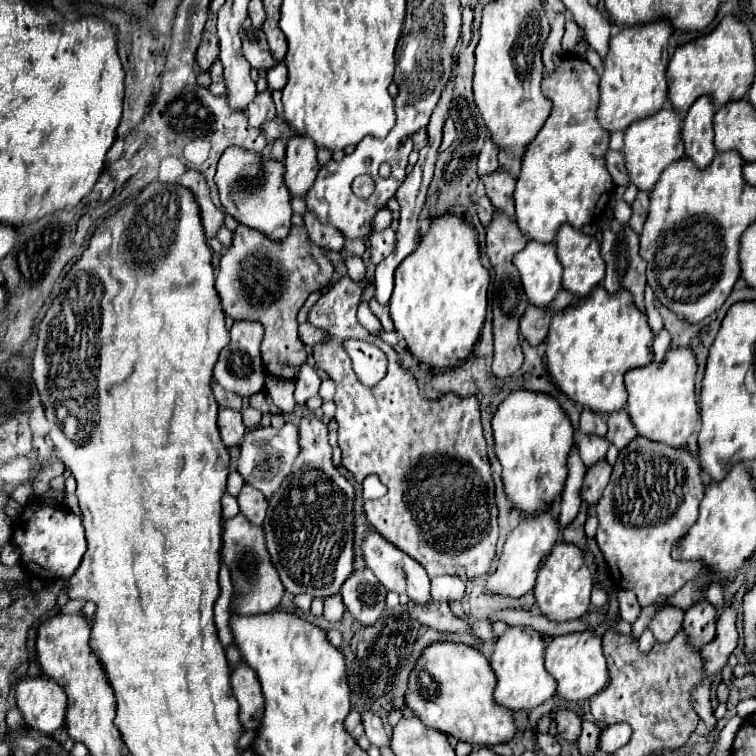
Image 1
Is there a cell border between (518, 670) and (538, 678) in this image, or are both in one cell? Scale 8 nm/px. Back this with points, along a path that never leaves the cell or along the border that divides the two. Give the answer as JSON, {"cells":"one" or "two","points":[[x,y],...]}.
{"cells":"one","points":[[532,670]]}

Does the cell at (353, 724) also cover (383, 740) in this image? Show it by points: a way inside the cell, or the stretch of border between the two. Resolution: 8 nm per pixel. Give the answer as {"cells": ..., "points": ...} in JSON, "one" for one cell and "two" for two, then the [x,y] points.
{"cells":"two","points":[[360,711],[364,728],[364,734]]}

